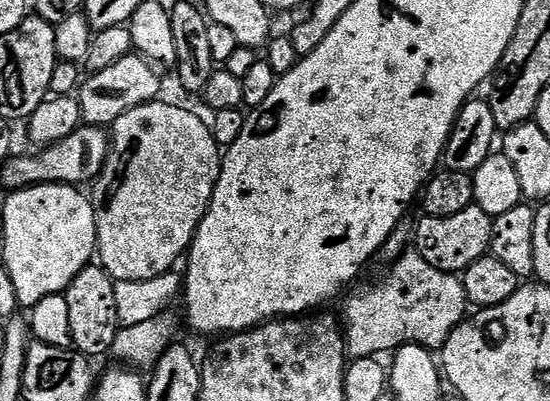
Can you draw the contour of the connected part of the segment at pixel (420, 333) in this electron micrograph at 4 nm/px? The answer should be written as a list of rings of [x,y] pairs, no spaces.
[[[414,251],[403,253],[386,273],[382,282],[361,288],[345,307],[343,326],[348,356],[379,357],[406,344],[440,350],[469,309],[462,280],[456,274],[437,271]]]

